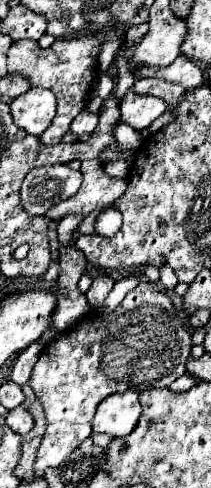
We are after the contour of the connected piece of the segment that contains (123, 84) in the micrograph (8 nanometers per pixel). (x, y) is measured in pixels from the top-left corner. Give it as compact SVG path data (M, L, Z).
M118 59L118 83L116 83L116 89L114 89L114 97L120 101L126 91L132 87L132 79L134 79L134 73L132 69L128 67L128 59Z

